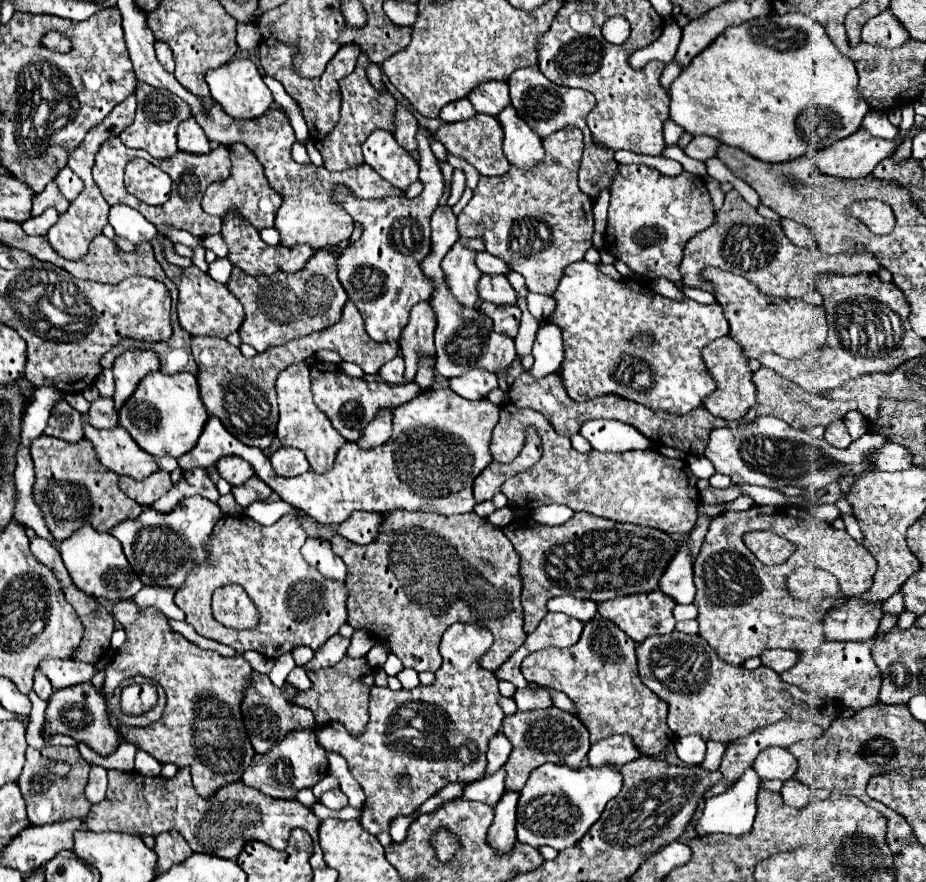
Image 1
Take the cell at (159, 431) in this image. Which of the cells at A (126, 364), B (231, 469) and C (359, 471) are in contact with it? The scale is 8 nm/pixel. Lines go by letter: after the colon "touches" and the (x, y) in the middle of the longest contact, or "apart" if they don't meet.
A: touches (137, 386)
B: apart
C: touches (197, 440)

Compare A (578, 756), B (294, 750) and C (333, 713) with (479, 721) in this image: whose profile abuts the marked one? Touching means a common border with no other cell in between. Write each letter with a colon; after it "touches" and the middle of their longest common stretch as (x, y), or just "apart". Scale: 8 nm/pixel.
A: touches (501, 722)
B: touches (319, 743)
C: touches (345, 726)

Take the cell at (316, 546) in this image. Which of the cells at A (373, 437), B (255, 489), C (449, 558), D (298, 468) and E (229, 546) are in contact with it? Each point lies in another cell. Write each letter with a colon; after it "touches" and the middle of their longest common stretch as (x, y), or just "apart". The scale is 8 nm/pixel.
A: apart
B: apart
C: touches (339, 557)
D: apart
E: touches (315, 566)

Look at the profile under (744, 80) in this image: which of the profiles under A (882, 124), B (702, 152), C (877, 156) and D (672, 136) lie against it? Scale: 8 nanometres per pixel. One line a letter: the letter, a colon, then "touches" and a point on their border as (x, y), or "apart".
A: touches (863, 118)
B: touches (710, 136)
C: touches (836, 141)
D: touches (677, 124)

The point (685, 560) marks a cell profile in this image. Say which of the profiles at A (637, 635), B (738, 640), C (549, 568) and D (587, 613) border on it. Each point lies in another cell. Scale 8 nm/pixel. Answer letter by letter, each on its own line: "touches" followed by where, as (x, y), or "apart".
A: touches (668, 595)
B: touches (693, 581)
C: touches (667, 564)
D: apart

